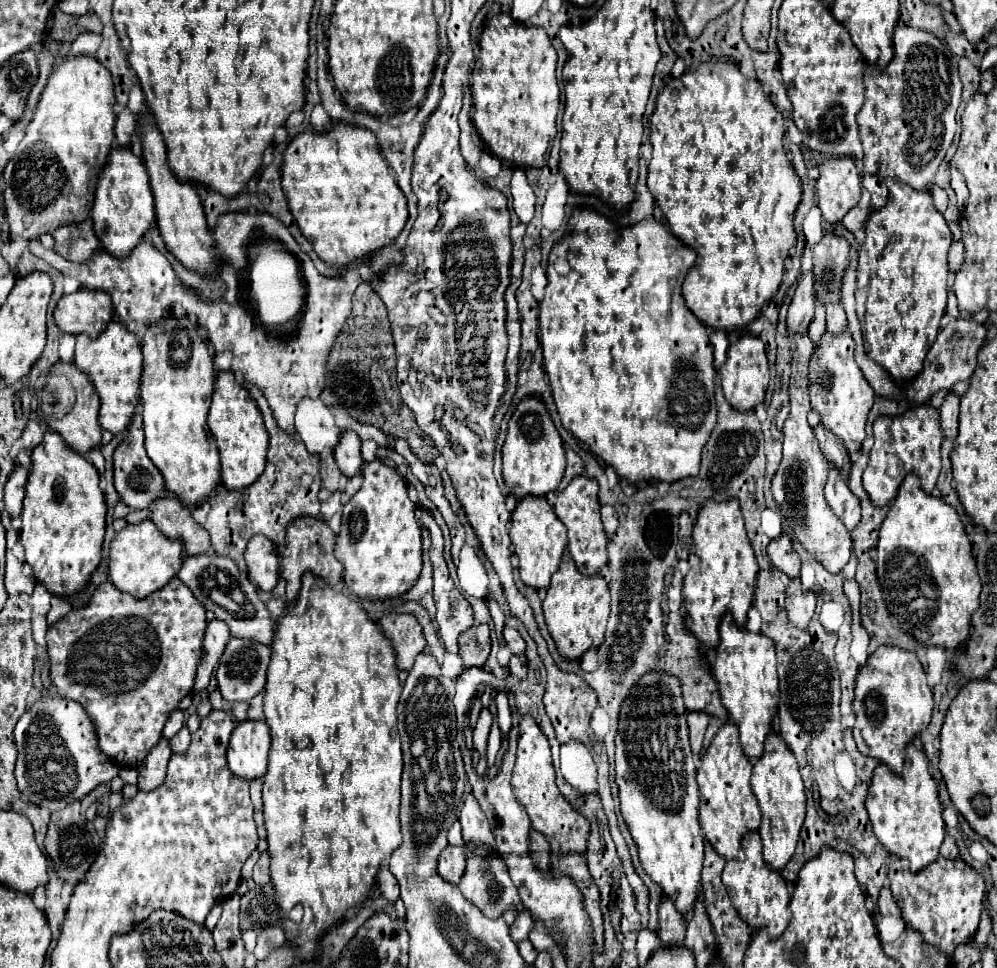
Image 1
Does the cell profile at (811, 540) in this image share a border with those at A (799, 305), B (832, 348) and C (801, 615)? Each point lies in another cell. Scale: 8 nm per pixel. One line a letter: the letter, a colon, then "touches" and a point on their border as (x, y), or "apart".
A: touches (798, 333)
B: touches (809, 379)
C: apart

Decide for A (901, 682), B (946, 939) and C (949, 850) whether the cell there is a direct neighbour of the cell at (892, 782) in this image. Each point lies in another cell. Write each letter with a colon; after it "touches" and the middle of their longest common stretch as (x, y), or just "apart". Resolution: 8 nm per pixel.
A: touches (887, 766)
B: touches (909, 863)
C: touches (941, 843)

